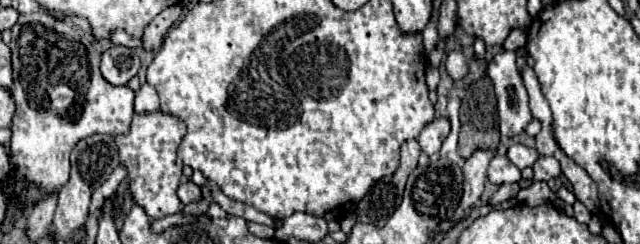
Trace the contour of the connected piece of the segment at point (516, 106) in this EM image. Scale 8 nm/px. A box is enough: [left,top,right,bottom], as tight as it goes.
[486,50,532,136]

